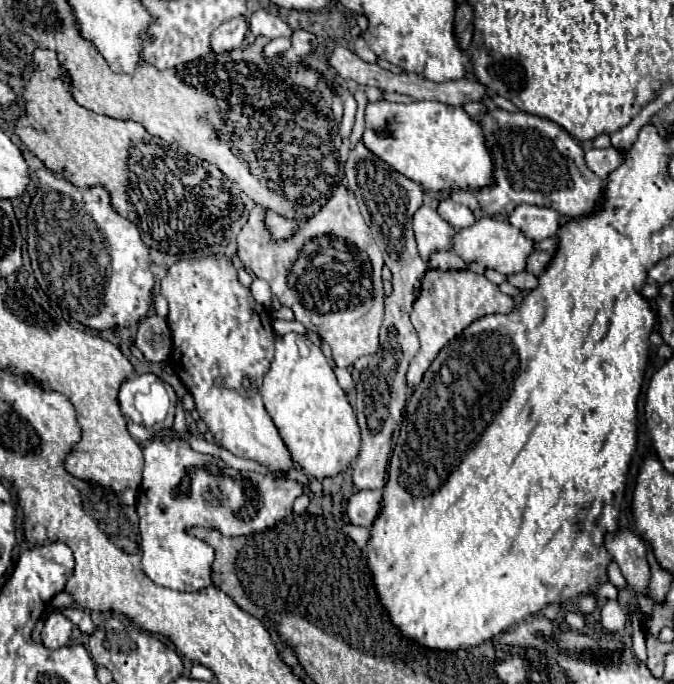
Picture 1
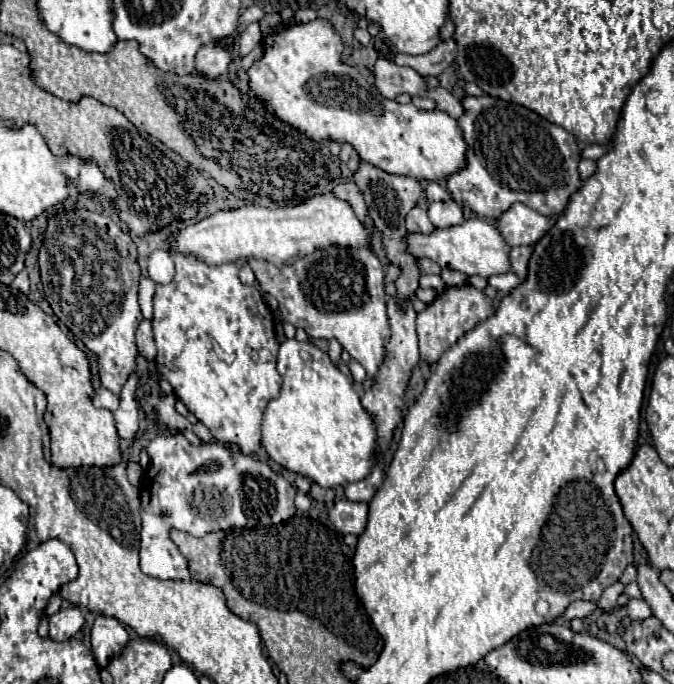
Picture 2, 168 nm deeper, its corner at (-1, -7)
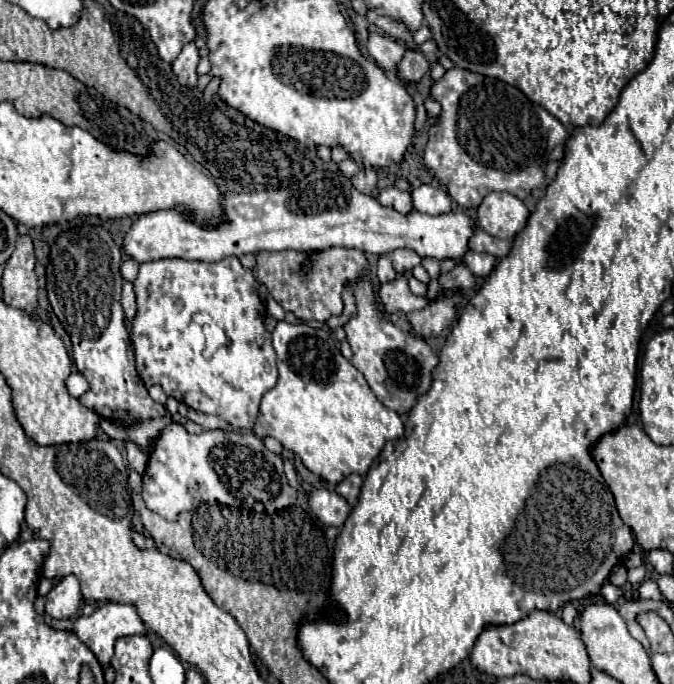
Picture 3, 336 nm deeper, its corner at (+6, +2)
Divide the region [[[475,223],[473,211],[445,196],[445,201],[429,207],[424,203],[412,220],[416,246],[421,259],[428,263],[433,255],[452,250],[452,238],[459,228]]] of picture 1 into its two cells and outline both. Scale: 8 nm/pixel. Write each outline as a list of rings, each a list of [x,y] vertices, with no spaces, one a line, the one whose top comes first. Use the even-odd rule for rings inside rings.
[[[445,196],[445,201],[441,201],[439,205],[436,203],[436,210],[442,219],[445,219],[447,223],[451,224],[455,230],[471,227],[471,225],[475,223],[473,211],[471,211],[469,207],[457,203],[447,196]]]
[[[429,202],[424,203],[415,212],[412,227],[419,256],[425,263],[439,252],[452,250],[452,238],[456,230],[442,219],[435,205],[429,207]]]

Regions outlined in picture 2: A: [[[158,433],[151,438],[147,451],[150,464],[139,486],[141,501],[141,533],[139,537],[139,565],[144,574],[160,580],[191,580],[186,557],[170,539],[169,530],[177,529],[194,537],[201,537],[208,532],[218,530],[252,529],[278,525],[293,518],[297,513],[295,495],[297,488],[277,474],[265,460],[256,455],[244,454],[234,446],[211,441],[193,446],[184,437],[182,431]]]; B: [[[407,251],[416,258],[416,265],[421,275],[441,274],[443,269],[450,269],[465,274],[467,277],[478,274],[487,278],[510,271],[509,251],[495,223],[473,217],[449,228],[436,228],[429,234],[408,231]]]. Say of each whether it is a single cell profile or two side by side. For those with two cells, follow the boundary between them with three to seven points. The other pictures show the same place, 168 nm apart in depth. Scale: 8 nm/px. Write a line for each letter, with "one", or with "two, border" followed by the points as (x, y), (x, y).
A: one
B: two, border (416, 259), (426, 257), (433, 260), (442, 269)

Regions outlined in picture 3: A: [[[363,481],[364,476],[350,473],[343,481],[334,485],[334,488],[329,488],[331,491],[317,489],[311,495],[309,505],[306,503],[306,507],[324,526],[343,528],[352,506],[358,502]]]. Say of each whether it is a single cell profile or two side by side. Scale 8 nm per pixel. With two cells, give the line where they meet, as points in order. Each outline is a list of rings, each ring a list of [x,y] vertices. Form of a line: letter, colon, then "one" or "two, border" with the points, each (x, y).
A: two, border (334, 487), (342, 496), (352, 505)

